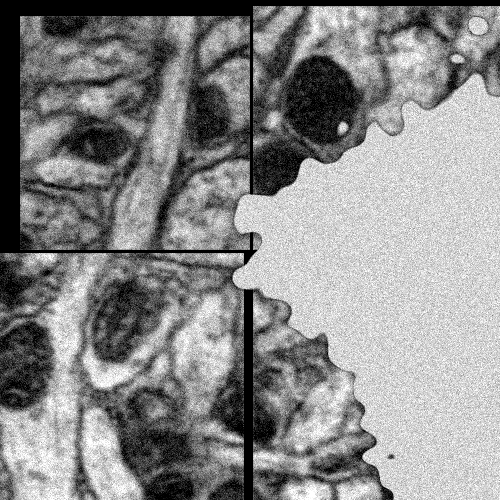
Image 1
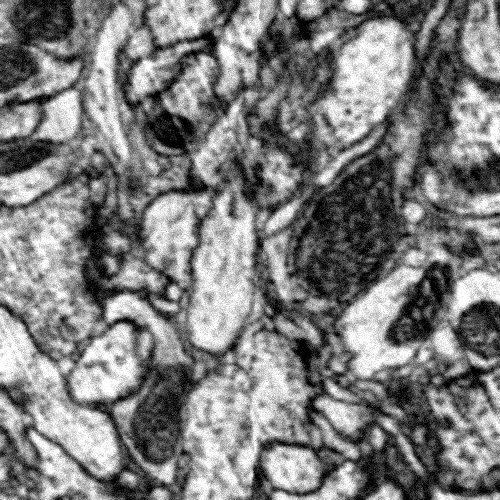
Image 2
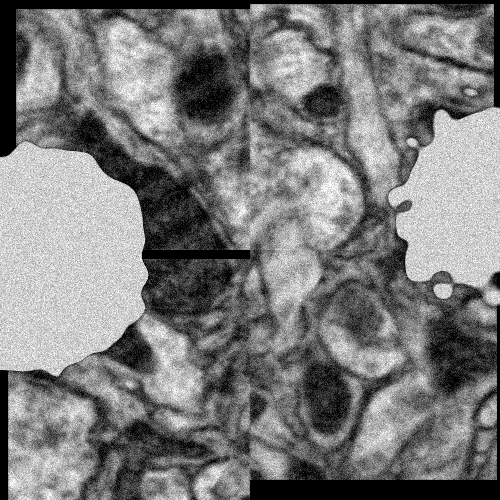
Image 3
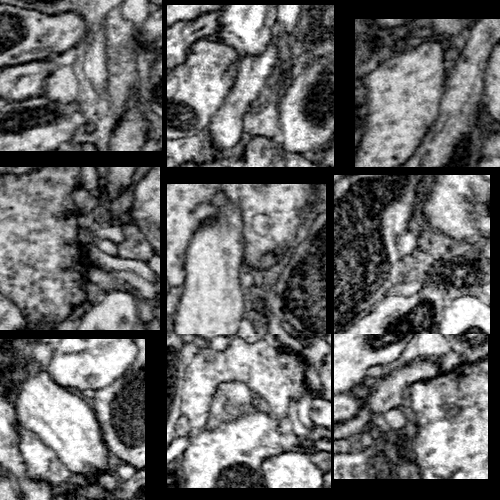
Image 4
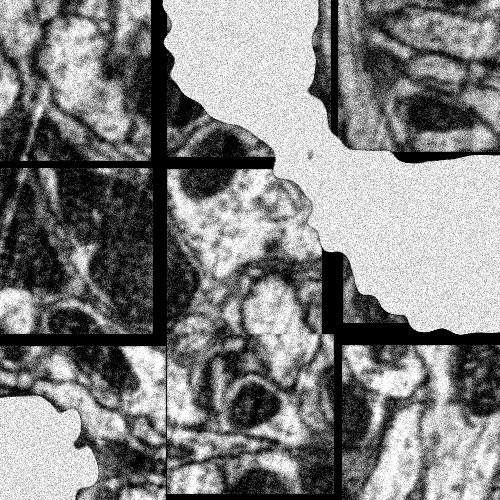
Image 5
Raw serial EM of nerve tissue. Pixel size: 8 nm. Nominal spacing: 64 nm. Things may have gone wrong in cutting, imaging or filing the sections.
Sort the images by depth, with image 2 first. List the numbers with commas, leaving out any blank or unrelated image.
2, 4, 3, 5, 1

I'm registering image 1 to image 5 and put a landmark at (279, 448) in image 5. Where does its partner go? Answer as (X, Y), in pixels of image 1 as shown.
(213, 457)

